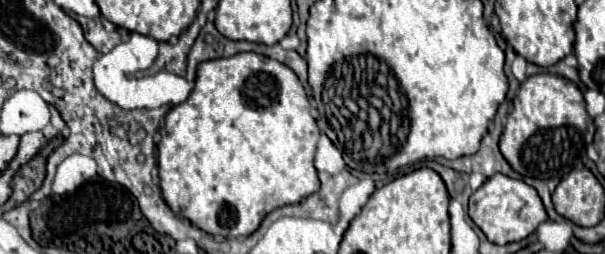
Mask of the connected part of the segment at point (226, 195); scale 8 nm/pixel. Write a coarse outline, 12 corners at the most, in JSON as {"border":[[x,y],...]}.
{"border":[[199,65],[159,129],[161,193],[241,237],[319,191],[299,77]]}

